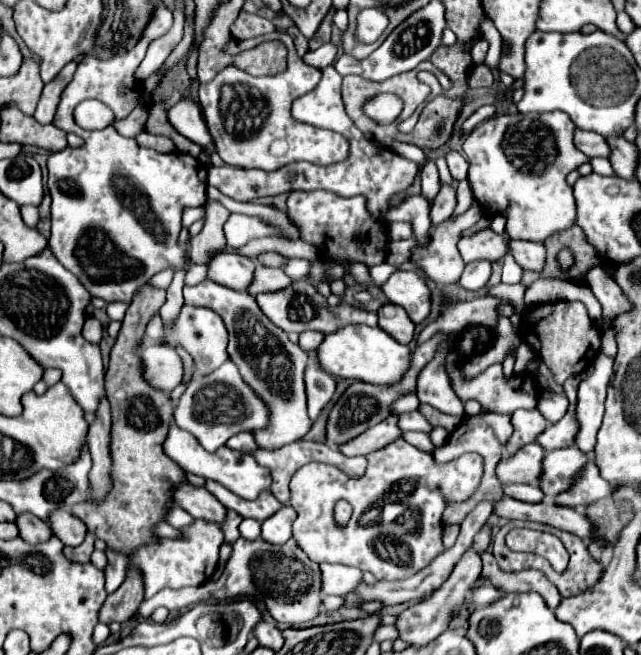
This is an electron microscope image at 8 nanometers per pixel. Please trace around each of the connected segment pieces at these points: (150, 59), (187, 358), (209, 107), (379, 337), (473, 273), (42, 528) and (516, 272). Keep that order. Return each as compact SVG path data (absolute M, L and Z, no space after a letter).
M179 10L173 11L173 16L174 22L172 29L170 29L166 35L162 35L162 37L158 37L158 39L154 39L154 41L150 43L148 53L146 53L146 57L144 57L142 65L140 65L140 73L136 73L136 77L138 77L140 81L144 81L150 73L154 73L154 71L164 63L164 59L170 55L170 51L178 45L178 41L182 39L184 13Z
M177 347L176 351L182 358L184 365L184 379L182 379L182 383L190 383L192 381L192 375L194 375L193 359L182 347Z
M268 33L242 43L232 39L228 43L228 53L240 55L266 41L280 41L286 45L288 69L284 73L278 73L274 77L252 77L240 71L238 67L228 65L222 71L218 71L218 75L212 81L200 85L202 113L210 129L210 135L214 137L214 145L220 159L228 165L242 167L242 169L248 169L250 165L284 167L286 163L294 163L294 161L310 161L314 165L330 165L334 161L342 161L348 151L348 143L342 135L314 125L298 123L290 115L292 101L312 91L318 85L322 73L320 69L306 65L296 55L292 37L288 33Z
M348 325L334 333L324 335L324 341L318 345L316 353L318 353L320 367L326 373L334 377L358 379L366 383L378 383L378 385L396 383L396 379L400 379L410 365L408 345L394 341L380 327L368 327L368 325Z
M478 259L478 261L472 261L466 265L462 277L460 277L460 285L464 289L470 289L470 291L478 291L486 285L490 277L490 261L486 259Z
M22 513L16 517L16 525L18 525L18 533L26 543L38 543L38 541L46 541L52 531L48 527L46 521L30 515L30 513Z
M510 253L503 257L503 269L501 282L515 284L522 278L524 270L516 263Z

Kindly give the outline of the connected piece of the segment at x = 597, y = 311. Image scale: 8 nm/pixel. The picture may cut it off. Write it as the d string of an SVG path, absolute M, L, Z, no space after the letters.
M538 279L534 281L526 295L524 295L526 306L533 307L536 305L556 303L556 301L580 301L588 309L590 321L598 321L598 327L604 327L602 319L602 307L598 299L592 295L588 285L574 285L572 281L558 281L558 279Z

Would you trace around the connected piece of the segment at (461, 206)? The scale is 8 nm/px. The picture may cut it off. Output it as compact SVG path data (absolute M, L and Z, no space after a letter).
M462 180L457 183L456 194L456 209L449 219L454 219L454 217L457 217L458 215L464 213L470 208L470 205L472 204L473 193L470 184L468 183L468 180Z

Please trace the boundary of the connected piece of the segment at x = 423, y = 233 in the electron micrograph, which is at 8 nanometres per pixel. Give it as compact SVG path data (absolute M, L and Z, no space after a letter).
M424 195L408 197L398 207L392 207L388 211L388 221L408 221L412 223L414 237L420 247L428 247L432 241L432 219L430 219L430 207L432 203Z

